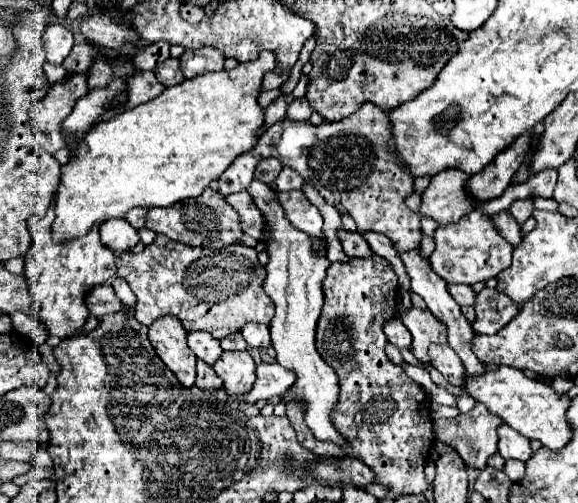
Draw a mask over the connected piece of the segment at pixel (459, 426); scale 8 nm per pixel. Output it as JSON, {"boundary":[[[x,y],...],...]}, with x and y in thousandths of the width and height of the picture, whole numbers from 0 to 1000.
{"boundary":[[[822,801],[811,821],[798,821],[784,833],[756,833],[749,837],[749,857],[754,877],[770,877],[791,893],[801,917],[818,932],[839,932],[843,913],[860,901],[860,849],[867,845],[867,829],[856,829],[839,805]]]}

